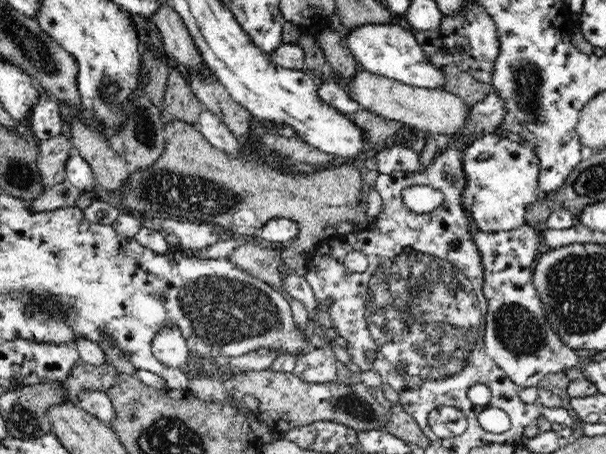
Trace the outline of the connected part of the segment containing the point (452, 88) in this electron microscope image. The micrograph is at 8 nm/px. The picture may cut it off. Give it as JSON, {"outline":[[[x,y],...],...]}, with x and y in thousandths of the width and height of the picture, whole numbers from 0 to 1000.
{"outline":[[[738,143],[731,156],[736,172],[728,198],[757,211],[774,238],[814,205],[809,183],[784,174],[777,161],[764,156],[752,143]]]}

